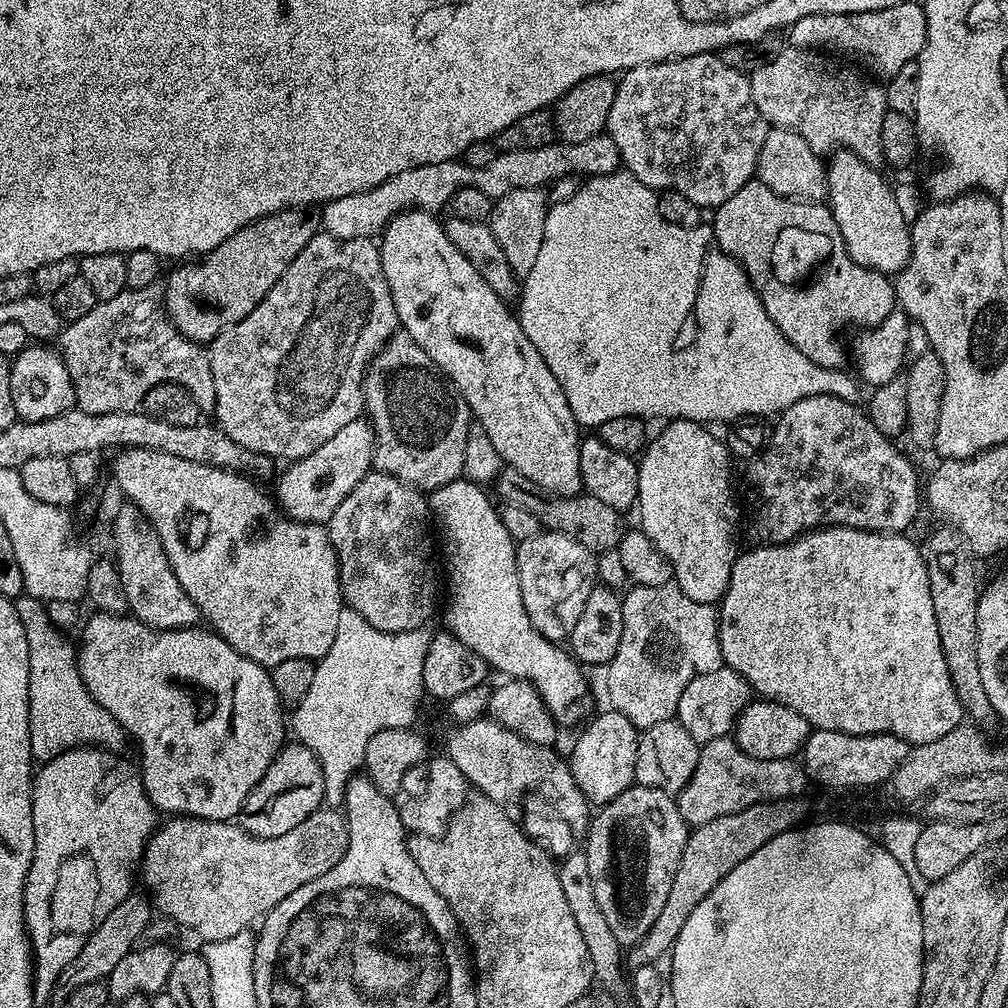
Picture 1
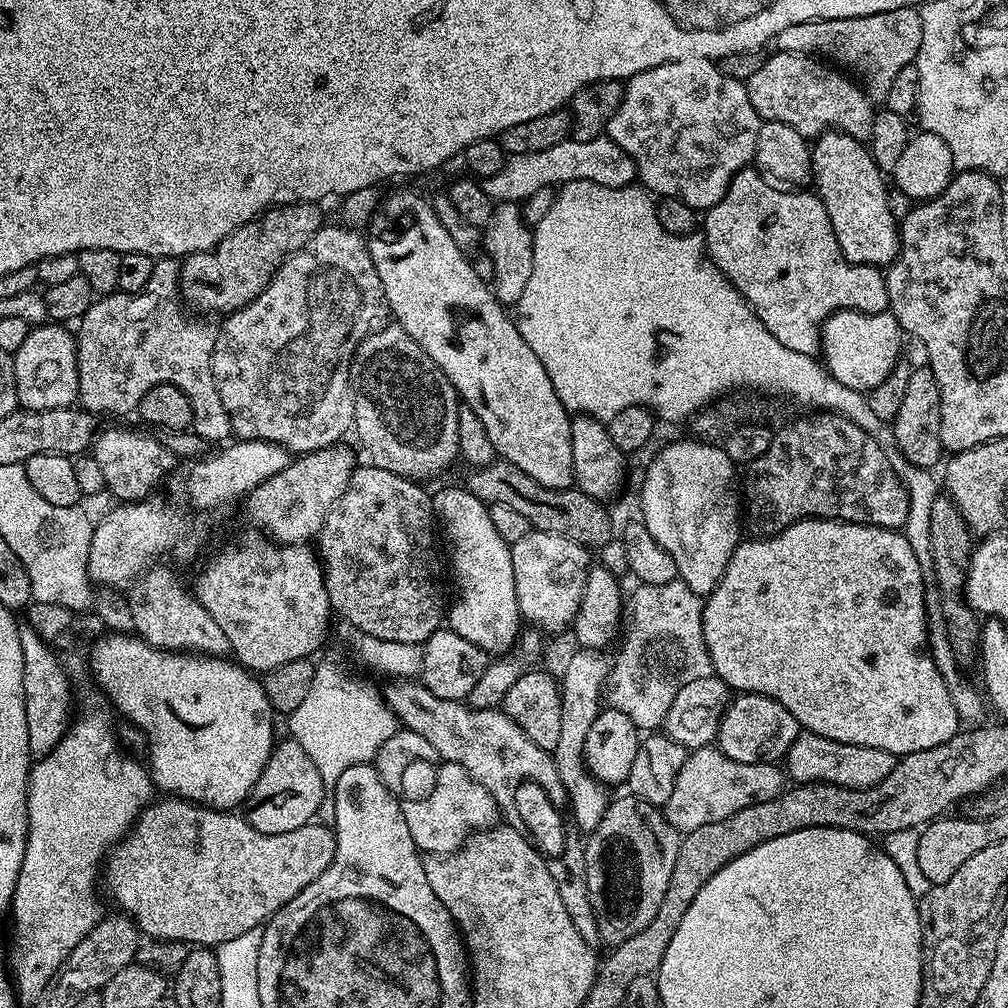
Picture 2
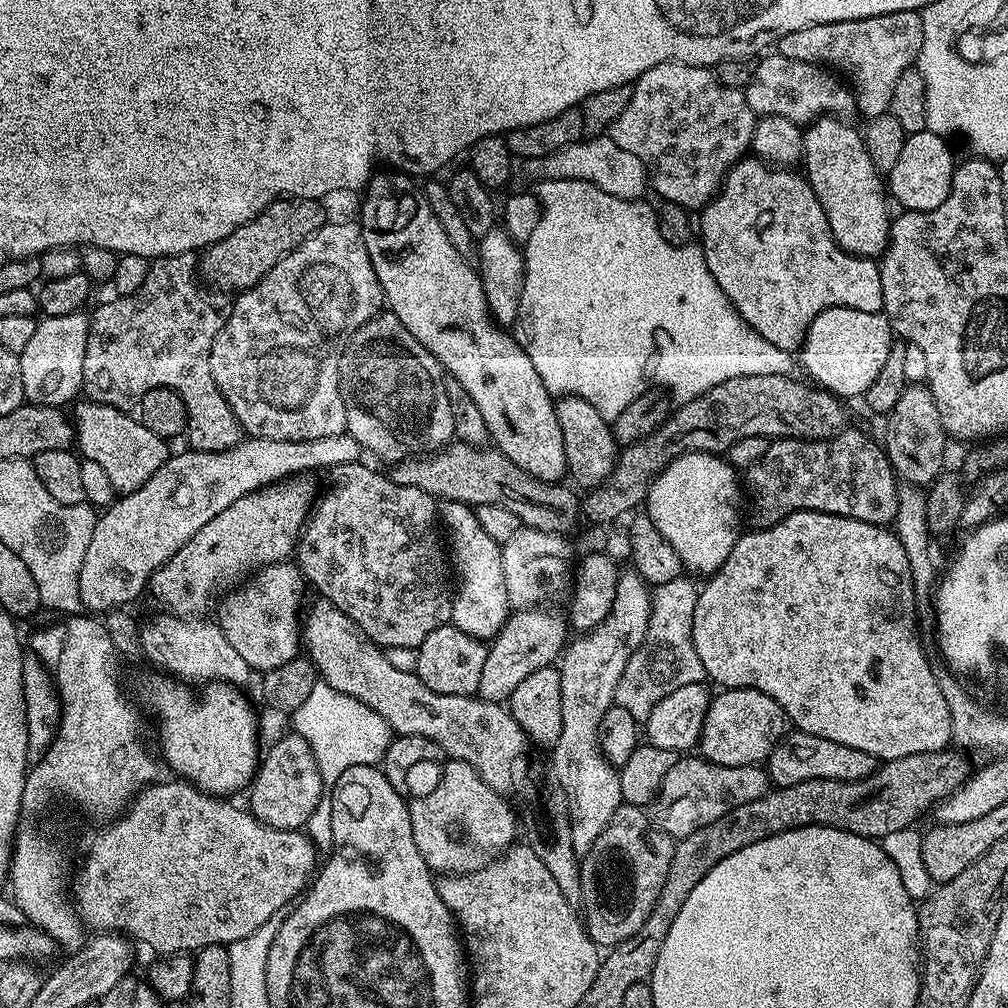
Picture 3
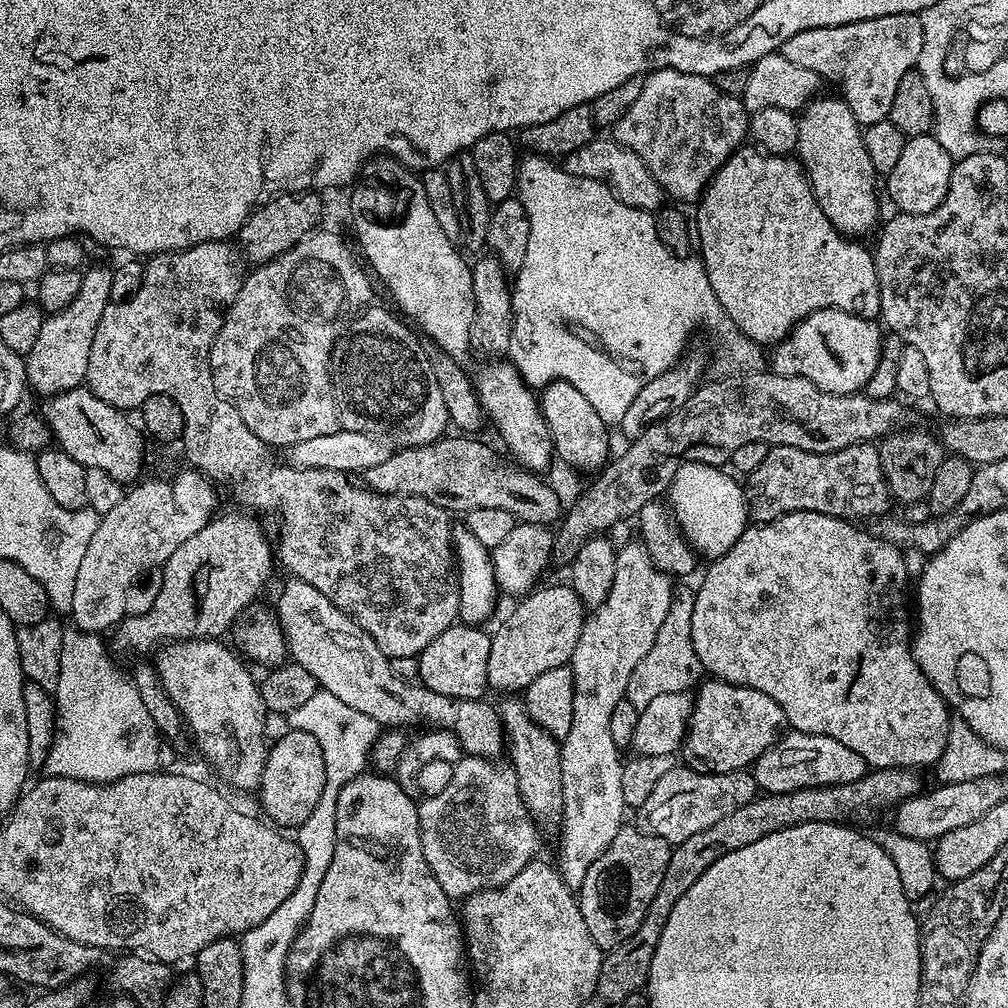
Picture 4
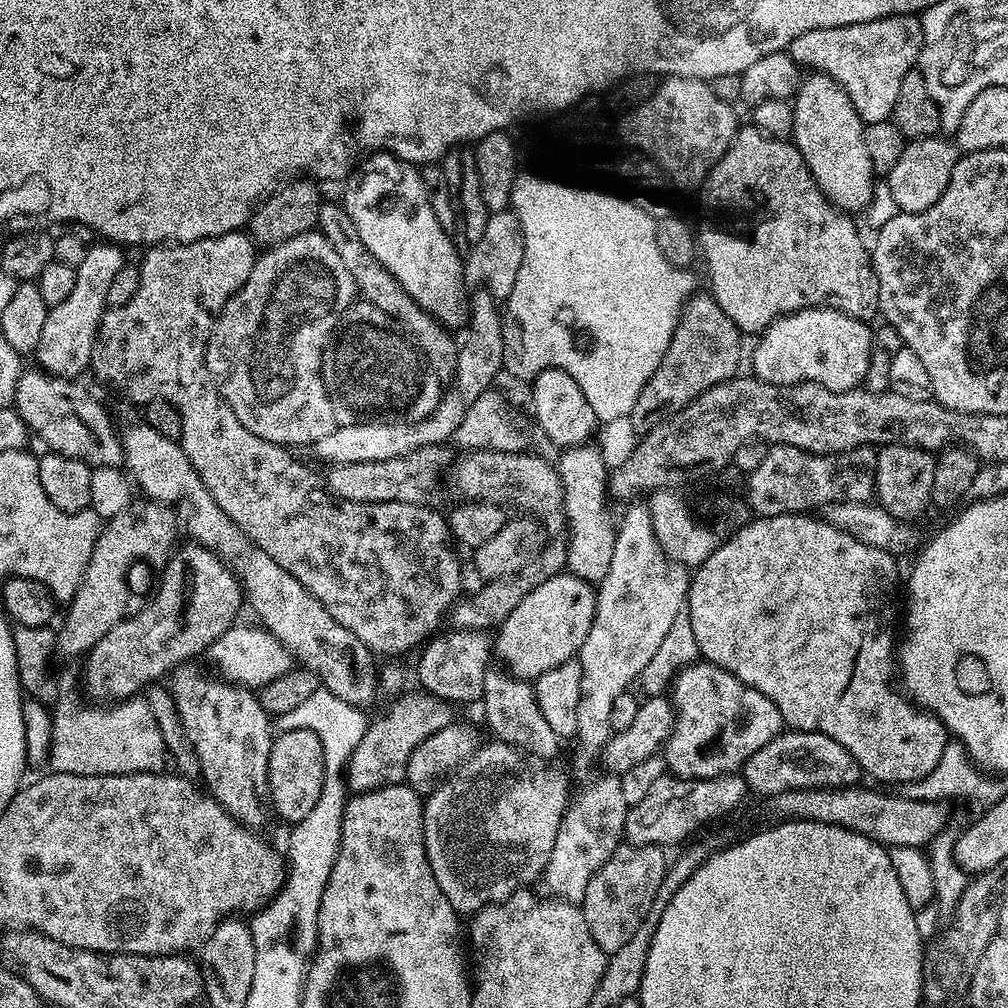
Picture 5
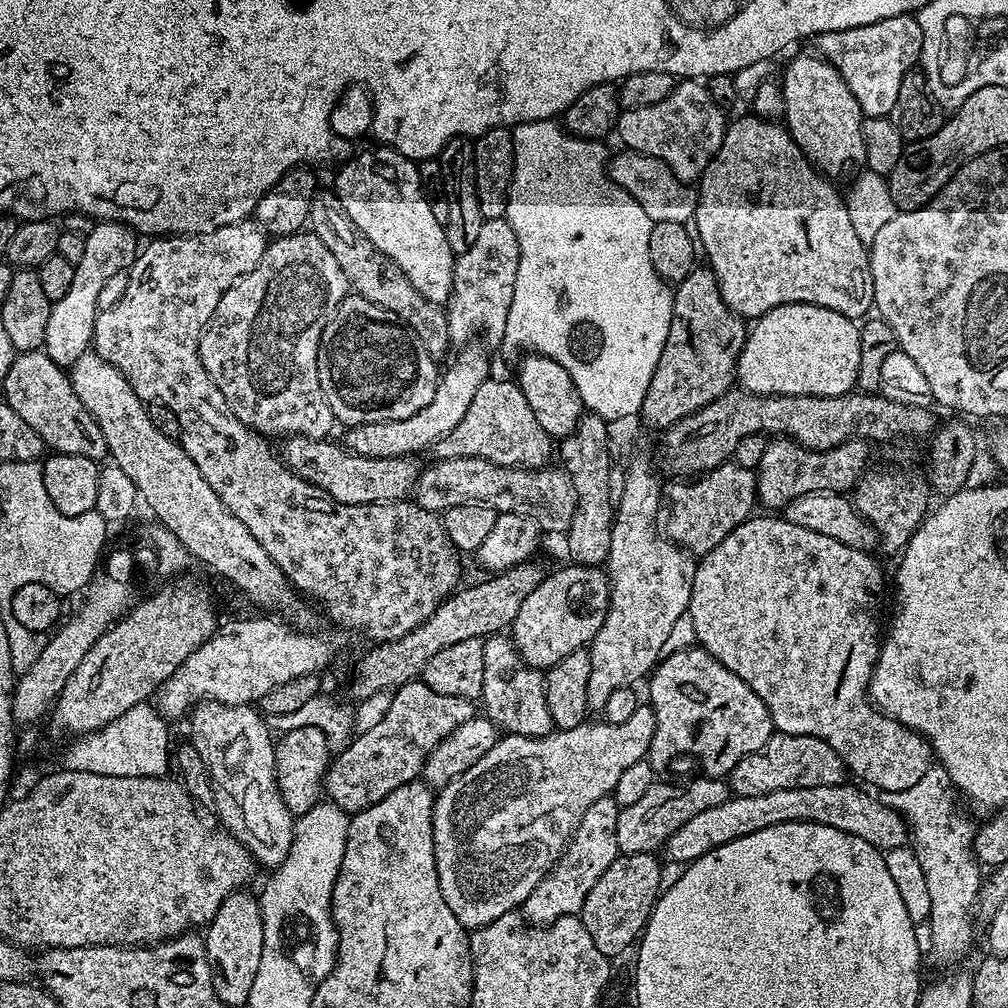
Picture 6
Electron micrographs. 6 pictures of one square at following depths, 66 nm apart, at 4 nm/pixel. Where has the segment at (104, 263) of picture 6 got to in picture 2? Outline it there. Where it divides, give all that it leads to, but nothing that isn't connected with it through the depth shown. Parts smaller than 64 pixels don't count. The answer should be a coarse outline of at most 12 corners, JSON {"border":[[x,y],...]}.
{"border":[[29,327],[12,357],[18,405],[77,403],[71,327]]}

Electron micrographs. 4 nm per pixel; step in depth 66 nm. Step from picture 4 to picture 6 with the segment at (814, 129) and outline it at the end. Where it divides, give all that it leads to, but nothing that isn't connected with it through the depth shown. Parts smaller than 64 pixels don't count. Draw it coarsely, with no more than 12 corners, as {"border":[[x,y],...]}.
{"border":[[832,63],[784,68],[783,119],[817,172],[864,164],[866,117]]}

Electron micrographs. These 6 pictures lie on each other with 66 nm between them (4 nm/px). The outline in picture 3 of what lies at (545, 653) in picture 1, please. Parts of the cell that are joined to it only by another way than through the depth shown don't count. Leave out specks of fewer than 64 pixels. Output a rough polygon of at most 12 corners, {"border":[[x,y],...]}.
{"border":[[439,505],[460,584],[450,623],[485,642],[510,615],[502,546],[473,505]]}

